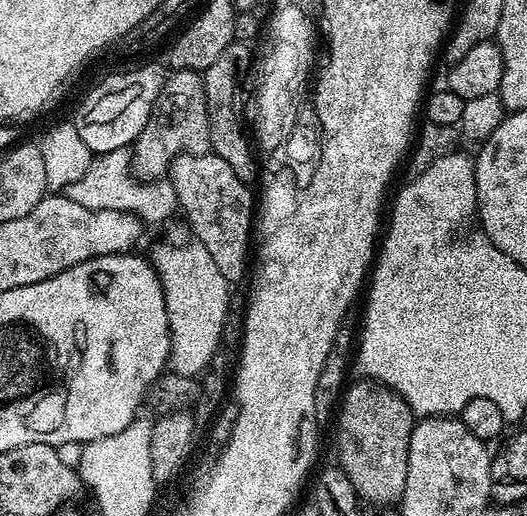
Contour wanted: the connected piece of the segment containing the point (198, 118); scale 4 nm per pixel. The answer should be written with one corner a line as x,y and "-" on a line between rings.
179,68
167,75
152,114
132,145
133,174
140,181
157,181
170,171
177,156
204,156
211,151
208,106
199,73

